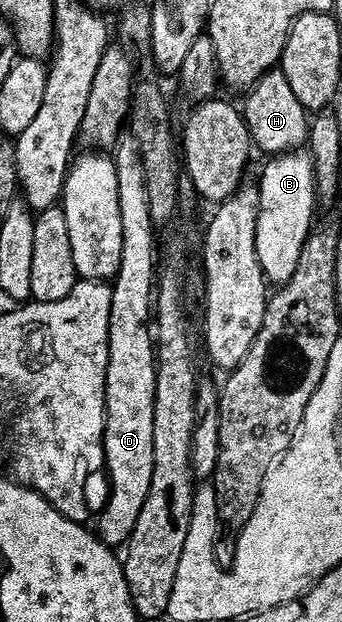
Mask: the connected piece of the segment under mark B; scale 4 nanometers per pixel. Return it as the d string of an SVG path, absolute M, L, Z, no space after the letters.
M295 150L288 153L279 153L278 155L271 157L269 160L271 161L262 168L262 177L260 177L259 180L256 180L256 187L258 189L258 213L256 214L256 258L260 264L260 270L263 275L266 276L267 281L269 281L271 285L281 286L288 282L288 278L292 278L292 270L296 270L296 261L300 259L300 250L304 246L306 235L309 234L312 227L312 221L310 221L310 219L314 216L314 204L316 205L315 184L312 159L307 151Z

